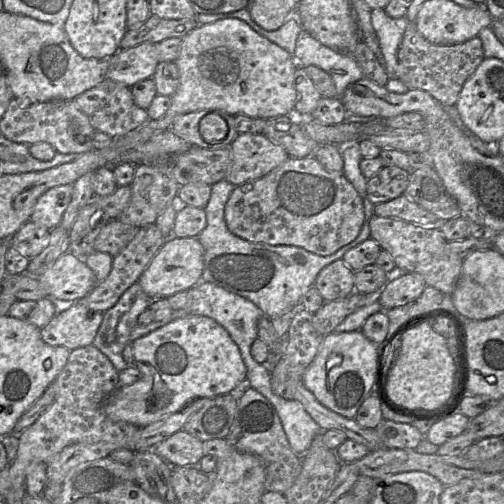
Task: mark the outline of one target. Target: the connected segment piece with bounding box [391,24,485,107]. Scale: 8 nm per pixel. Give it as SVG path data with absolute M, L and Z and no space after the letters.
M414 24L407 27L397 56L396 76L391 77L397 77L408 90L427 92L443 107L456 105L465 82L485 58L479 36L462 43L435 45L421 36Z

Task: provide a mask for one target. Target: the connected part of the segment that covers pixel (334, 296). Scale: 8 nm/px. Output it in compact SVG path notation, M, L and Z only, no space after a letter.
M342 259L336 260L318 273L314 287L325 302L344 298L355 291L354 271Z

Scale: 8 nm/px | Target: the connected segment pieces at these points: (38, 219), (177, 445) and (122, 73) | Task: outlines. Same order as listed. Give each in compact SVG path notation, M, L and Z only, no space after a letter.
M73 185L57 186L42 194L33 209L30 221L48 230L60 225L72 199Z
M183 429L152 446L152 450L172 466L199 467L204 456L203 441Z
M145 42L128 49L119 49L105 60L105 78L132 87L151 78L159 64L154 43Z

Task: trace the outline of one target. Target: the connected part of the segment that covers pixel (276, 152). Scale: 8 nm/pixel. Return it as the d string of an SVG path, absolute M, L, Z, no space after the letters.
M238 134L231 144L231 161L225 180L235 186L261 178L284 163L289 155L280 145L273 143L263 134Z

